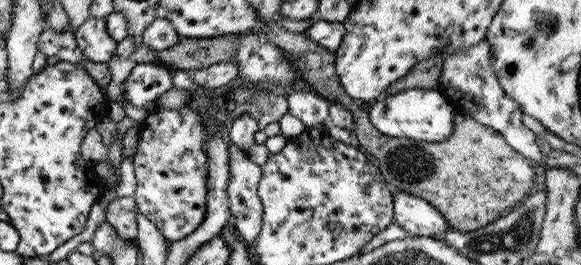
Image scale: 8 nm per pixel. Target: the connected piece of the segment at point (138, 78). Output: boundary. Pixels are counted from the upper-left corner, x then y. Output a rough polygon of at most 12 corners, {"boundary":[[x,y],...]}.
{"boundary":[[136,64],[122,101],[144,111],[172,87],[166,66]]}

